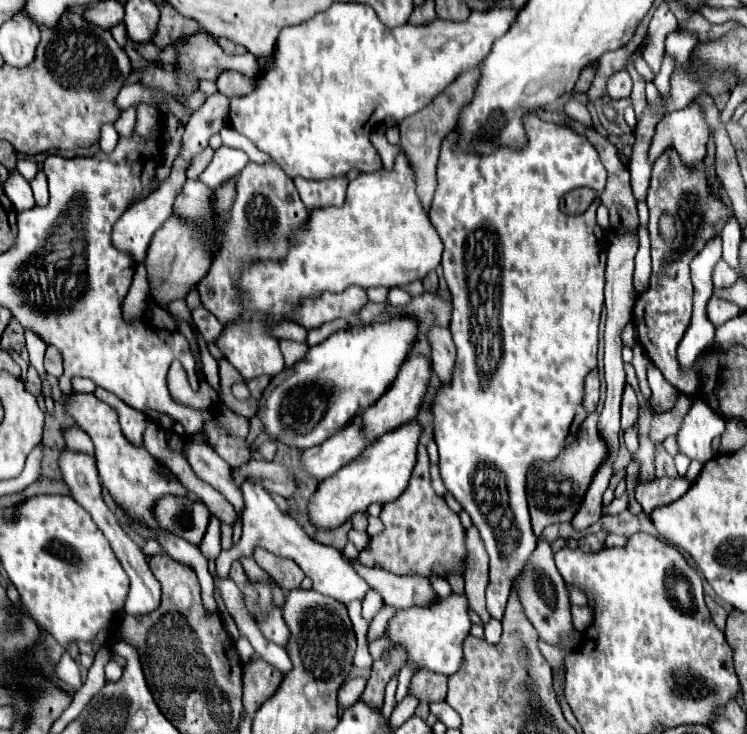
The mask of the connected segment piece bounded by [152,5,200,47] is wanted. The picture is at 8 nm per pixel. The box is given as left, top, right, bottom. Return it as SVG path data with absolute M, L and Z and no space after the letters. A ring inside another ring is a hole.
M168 5L160 7L160 23L154 35L154 43L158 47L168 47L174 45L178 37L186 37L186 35L194 35L200 29L200 25L192 19L186 19L184 15L180 15L178 11L174 11Z

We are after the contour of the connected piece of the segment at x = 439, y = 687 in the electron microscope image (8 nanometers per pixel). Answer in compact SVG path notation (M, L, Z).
M418 671L408 687L408 695L414 695L418 701L444 701L446 699L446 677L428 673L428 671Z

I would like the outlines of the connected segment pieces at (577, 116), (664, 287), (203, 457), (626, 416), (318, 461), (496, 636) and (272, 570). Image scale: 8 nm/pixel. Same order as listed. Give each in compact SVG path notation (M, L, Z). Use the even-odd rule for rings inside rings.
M572 99L572 101L568 101L568 103L566 103L564 111L566 111L574 121L580 121L582 125L592 127L592 117L590 117L590 113L588 113L586 105L582 105L582 103L578 103L578 101L574 101L574 99Z
M666 149L654 163L648 187L648 209L650 209L650 241L652 241L652 277L650 287L636 301L636 305L642 309L642 323L646 331L646 335L640 337L640 343L644 345L650 361L662 371L666 381L680 385L682 393L686 395L698 395L696 393L700 379L698 371L690 369L688 373L682 373L676 361L676 347L686 327L690 325L692 317L694 289L690 281L690 261L716 233L716 229L724 227L728 211L722 205L722 201L716 201L708 195L704 179L704 163L700 163L700 167L694 173L690 173L680 163L680 157L672 149ZM662 211L672 211L676 217L678 237L672 243L664 243L658 233L658 217ZM684 383L690 383L690 387L686 387Z
M194 435L186 443L186 459L192 467L192 471L206 483L210 483L216 491L220 491L240 513L242 511L242 495L240 487L234 485L230 479L230 467L228 463L212 449L212 445L206 441L204 435Z
M626 383L624 395L622 395L622 429L626 431L636 421L636 393L632 385Z
M358 423L350 425L332 435L330 439L326 439L322 445L302 451L300 465L306 469L308 475L322 481L334 475L346 463L350 463L366 447L366 439L364 433L360 431L360 425Z
M490 619L490 621L484 625L484 631L486 631L486 641L488 641L488 643L498 643L498 641L500 641L502 627L500 627L500 621L498 621L498 619Z
M254 549L254 555L252 555L252 557L256 559L256 563L258 563L264 571L268 571L268 575L270 575L286 593L300 587L300 583L302 583L302 579L304 579L304 573L302 573L302 569L300 569L296 563L292 563L290 559L276 557L276 555L272 555L270 551L266 551L266 549Z

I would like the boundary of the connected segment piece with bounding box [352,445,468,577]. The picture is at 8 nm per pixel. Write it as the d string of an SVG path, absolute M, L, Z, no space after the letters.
M418 445L418 457L410 475L410 485L392 503L382 507L380 519L384 531L368 543L360 557L352 559L366 567L380 567L396 575L422 575L422 577L448 577L466 571L466 529L446 501L436 495L430 485L428 453L424 445Z

